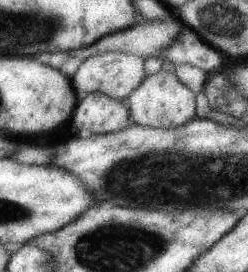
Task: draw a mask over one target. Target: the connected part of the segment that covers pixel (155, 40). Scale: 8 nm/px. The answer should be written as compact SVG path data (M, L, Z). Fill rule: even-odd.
M138 16L137 20L130 28L101 36L91 45L74 49L69 54L83 61L94 55L118 51L138 55L145 59L150 57L152 52L167 47L175 36L179 35L182 26L174 18L166 21L147 21Z

